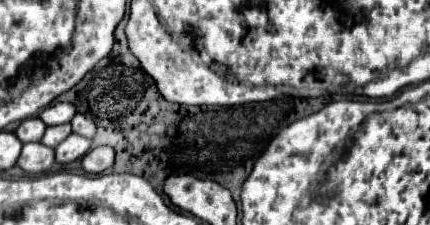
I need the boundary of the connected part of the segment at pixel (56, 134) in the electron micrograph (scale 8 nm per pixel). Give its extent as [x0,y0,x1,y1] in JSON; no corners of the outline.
[41,123,71,149]

